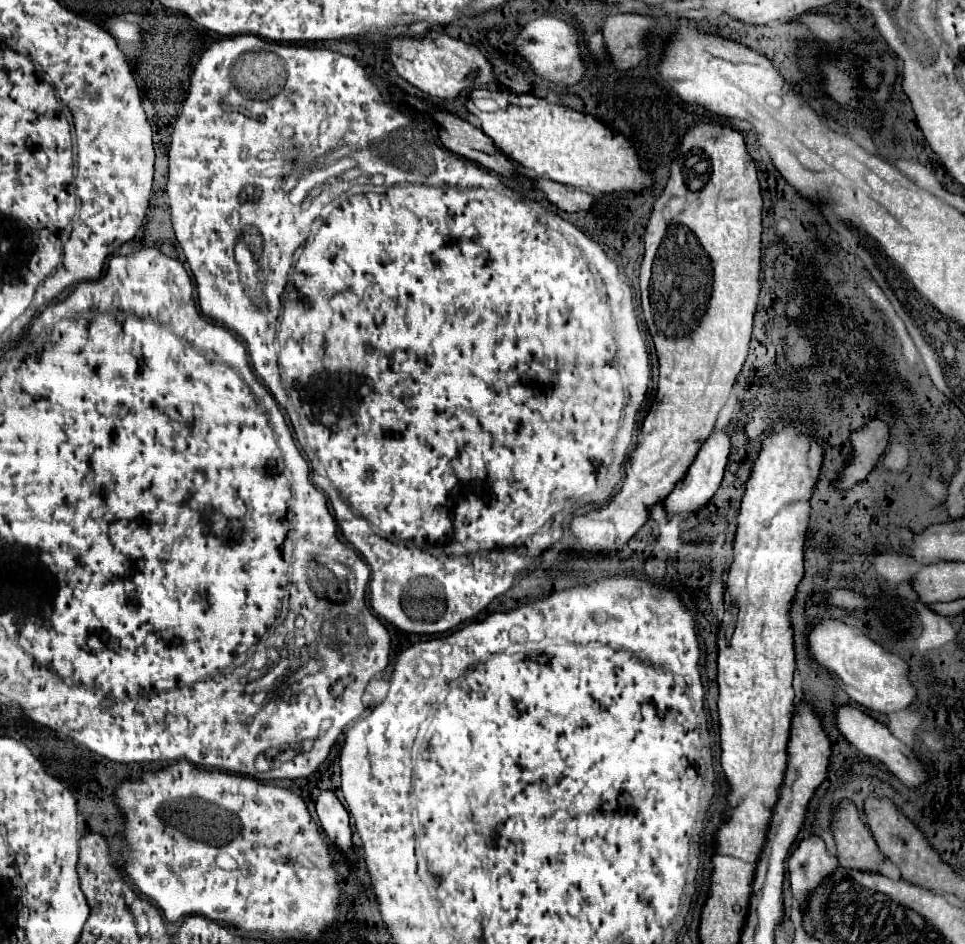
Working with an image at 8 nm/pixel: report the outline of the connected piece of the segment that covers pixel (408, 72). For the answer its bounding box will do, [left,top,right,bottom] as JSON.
[388,31,496,99]

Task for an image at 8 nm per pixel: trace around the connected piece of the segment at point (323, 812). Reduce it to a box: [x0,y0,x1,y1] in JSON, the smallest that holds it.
[316,791,352,849]

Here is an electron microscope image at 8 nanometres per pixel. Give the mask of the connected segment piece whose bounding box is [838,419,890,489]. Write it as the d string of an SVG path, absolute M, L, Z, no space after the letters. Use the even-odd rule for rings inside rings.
M872 419L866 427L856 431L850 437L852 459L850 459L850 465L842 473L842 479L840 479L838 487L840 489L850 489L858 481L866 479L866 475L874 469L880 455L884 453L886 445L888 445L888 439L890 439L888 427L882 425L880 419Z

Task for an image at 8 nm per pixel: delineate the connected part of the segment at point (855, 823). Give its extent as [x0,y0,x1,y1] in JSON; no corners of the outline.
[832,801,884,873]

